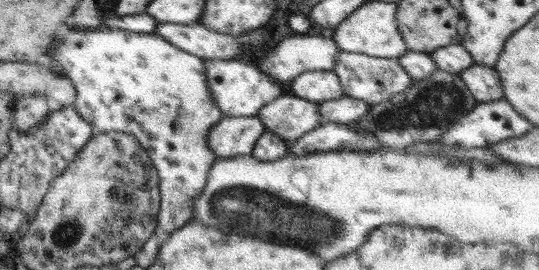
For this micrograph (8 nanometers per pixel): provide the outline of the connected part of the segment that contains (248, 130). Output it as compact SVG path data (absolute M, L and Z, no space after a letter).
M257 115L224 116L212 127L208 143L216 160L251 156L254 145L265 131L266 128Z

